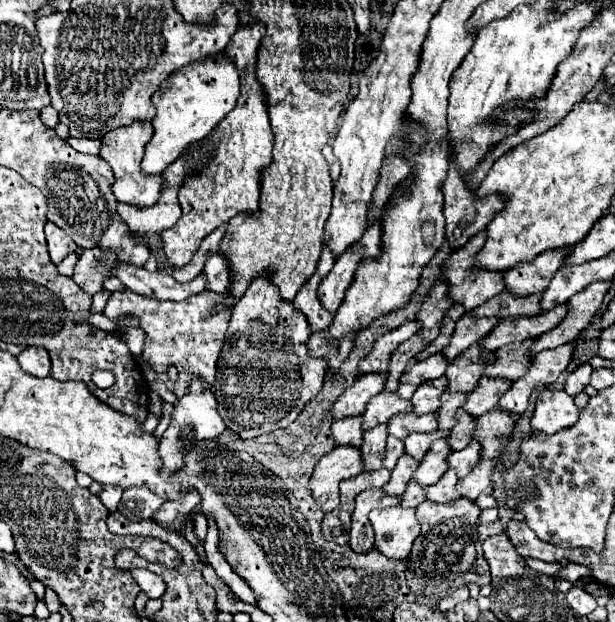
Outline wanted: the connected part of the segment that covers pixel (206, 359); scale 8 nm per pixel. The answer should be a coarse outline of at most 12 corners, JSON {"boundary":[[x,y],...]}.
{"boundary":[[114,291],[110,321],[136,317],[144,361],[178,369],[176,397],[214,385],[232,311],[202,291],[156,301]]}

